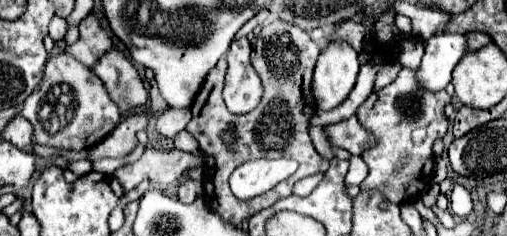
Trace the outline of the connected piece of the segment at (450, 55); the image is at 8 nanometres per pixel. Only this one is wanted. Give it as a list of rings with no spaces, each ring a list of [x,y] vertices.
[[[466,33],[434,35],[424,43],[424,49],[426,53],[418,69],[418,81],[424,89],[440,91],[450,83],[454,67],[468,53]]]

